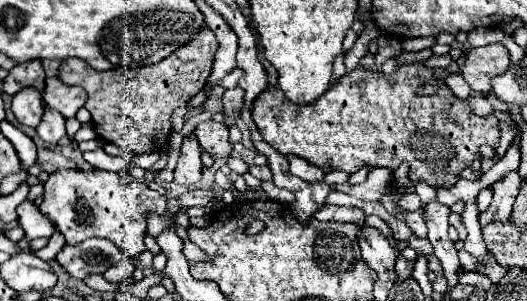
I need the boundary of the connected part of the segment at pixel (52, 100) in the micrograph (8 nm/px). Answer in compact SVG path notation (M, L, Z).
M57 77L45 79L43 91L45 107L59 111L63 117L75 117L75 113L85 105L87 93L83 87L69 87L61 83Z

